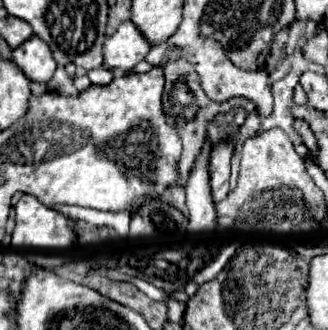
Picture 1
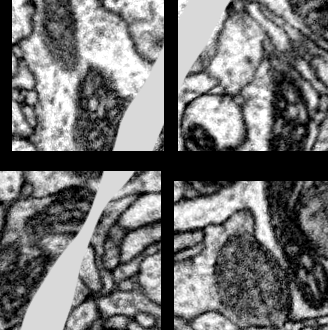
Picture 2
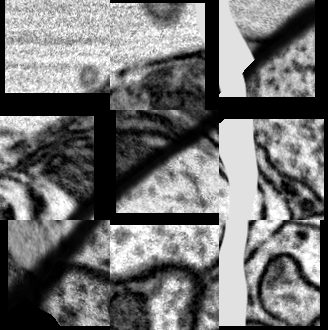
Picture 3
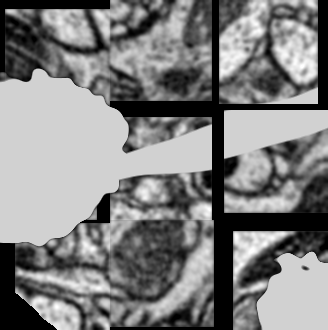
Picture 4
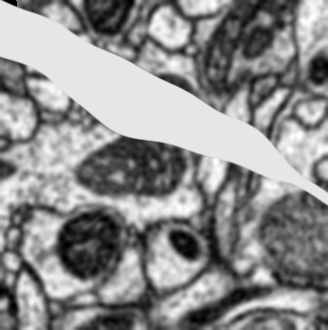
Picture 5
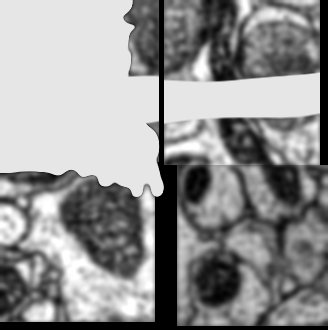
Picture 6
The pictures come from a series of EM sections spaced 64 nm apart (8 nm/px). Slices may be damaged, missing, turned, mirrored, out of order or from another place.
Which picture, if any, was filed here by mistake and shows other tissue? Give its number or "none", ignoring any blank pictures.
3

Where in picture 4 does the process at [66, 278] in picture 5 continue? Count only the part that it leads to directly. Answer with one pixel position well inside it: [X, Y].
[302, 54]

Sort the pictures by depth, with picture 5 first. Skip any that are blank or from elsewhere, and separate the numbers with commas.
5, 6, 2, 1, 4

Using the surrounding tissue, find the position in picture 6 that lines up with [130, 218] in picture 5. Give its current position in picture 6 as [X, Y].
[194, 241]

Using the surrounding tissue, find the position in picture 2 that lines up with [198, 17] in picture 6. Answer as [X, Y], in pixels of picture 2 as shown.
[283, 278]

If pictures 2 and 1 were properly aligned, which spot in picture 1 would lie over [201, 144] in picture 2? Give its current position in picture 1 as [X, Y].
[174, 222]

